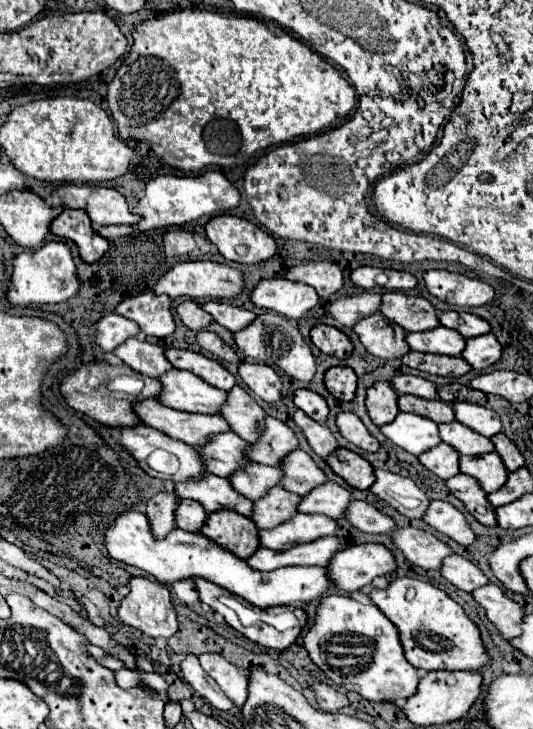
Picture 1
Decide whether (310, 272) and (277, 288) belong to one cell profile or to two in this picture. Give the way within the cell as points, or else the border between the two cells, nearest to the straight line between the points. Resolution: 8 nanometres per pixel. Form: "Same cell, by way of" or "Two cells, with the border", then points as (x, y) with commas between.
Two cells, with the border (284, 277), (289, 279), (289, 281), (310, 285), (311, 287), (313, 287), (313, 289), (315, 289), (317, 295), (319, 295), (319, 297), (322, 300)

